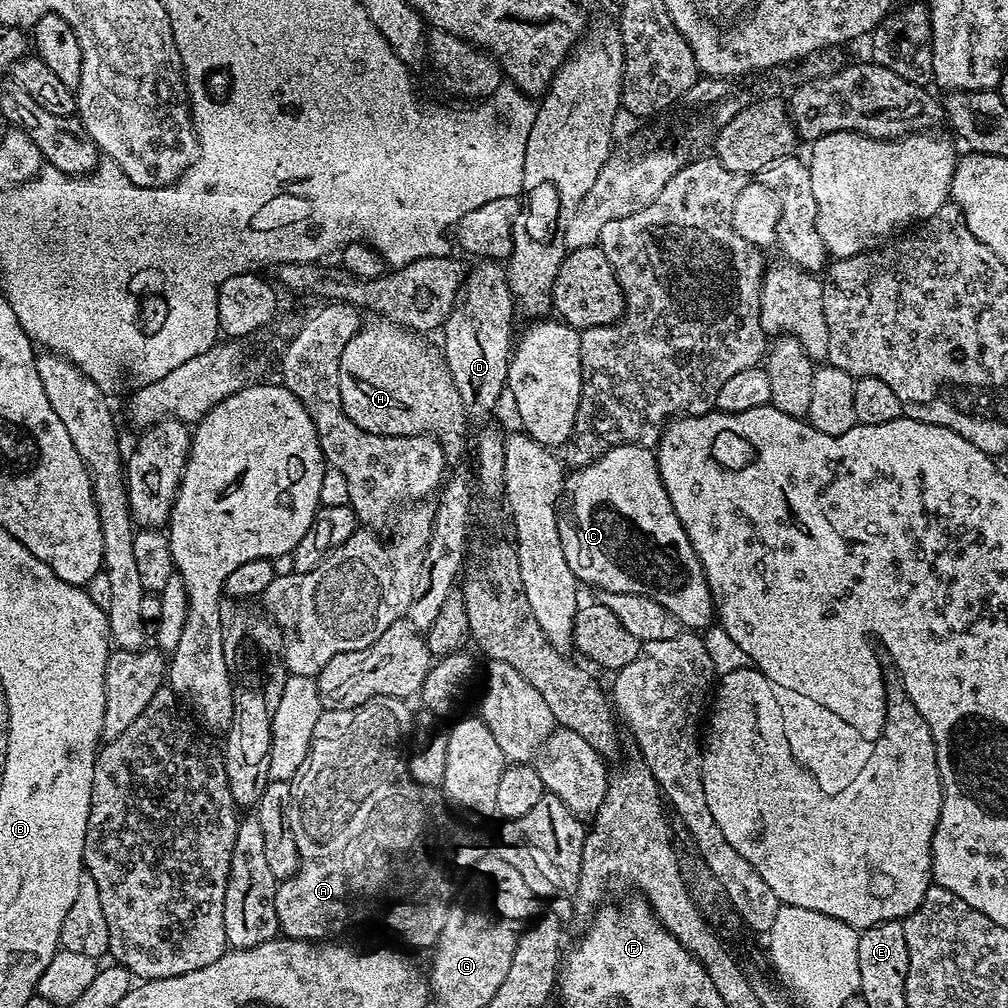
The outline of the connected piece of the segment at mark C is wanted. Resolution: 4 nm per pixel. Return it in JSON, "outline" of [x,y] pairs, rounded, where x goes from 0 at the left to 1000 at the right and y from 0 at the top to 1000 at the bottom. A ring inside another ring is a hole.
{"outline":[[[614,440],[602,444],[587,460],[564,467],[554,511],[558,550],[562,550],[562,558],[565,558],[565,565],[569,565],[576,580],[588,579],[596,588],[637,589],[649,593],[649,597],[661,601],[683,625],[698,625],[707,618],[708,600],[698,563],[692,558],[692,550],[688,550],[688,542],[677,518],[673,518],[673,510],[669,510],[669,502],[665,502],[665,490],[661,490],[661,482],[657,482],[648,445]]]}

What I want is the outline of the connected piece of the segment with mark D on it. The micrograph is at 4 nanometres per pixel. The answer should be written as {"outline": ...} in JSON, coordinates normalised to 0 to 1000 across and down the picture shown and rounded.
{"outline":[[[480,258],[463,271],[460,284],[447,312],[440,316],[438,348],[448,372],[450,383],[458,395],[464,420],[476,423],[492,405],[496,392],[504,384],[504,361],[508,357],[510,329],[508,313],[513,313],[512,299],[504,283],[504,271],[499,261]]]}

